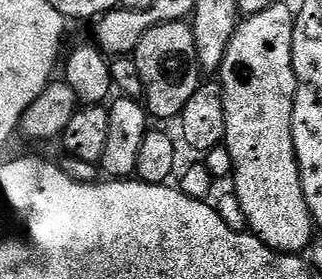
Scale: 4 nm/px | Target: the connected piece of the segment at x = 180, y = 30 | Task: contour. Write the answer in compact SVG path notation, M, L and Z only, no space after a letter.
M191 22L160 23L150 28L142 37L142 41L138 41L134 58L144 86L142 99L149 116L153 120L179 120L186 109L186 101L194 97L202 82L202 70Z

